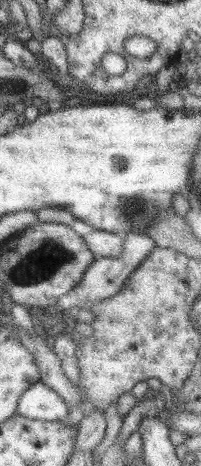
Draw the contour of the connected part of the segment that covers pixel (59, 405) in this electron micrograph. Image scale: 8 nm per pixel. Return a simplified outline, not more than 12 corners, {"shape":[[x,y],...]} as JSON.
{"shape":[[45,383],[34,384],[18,413],[66,421],[72,408]]}

